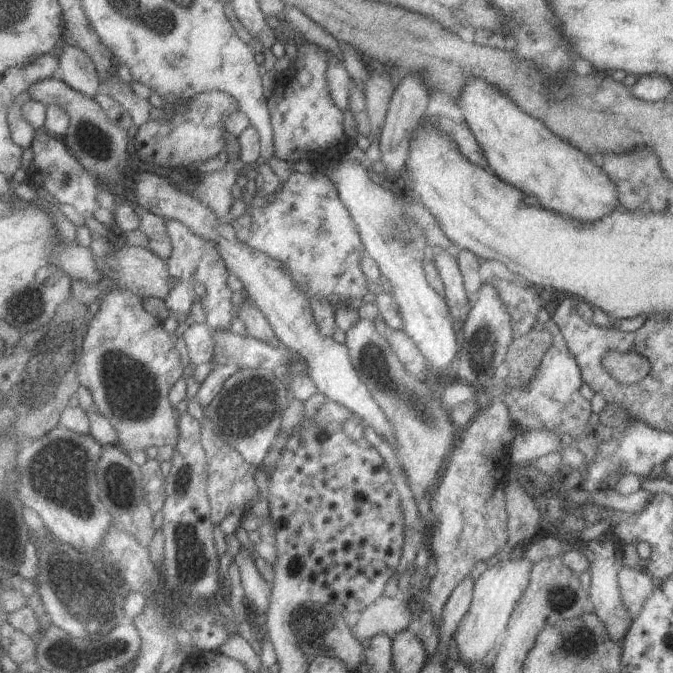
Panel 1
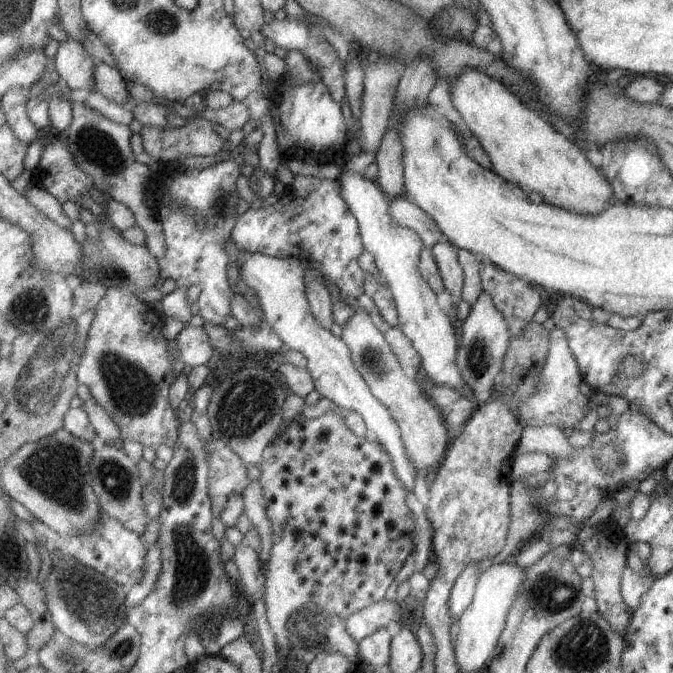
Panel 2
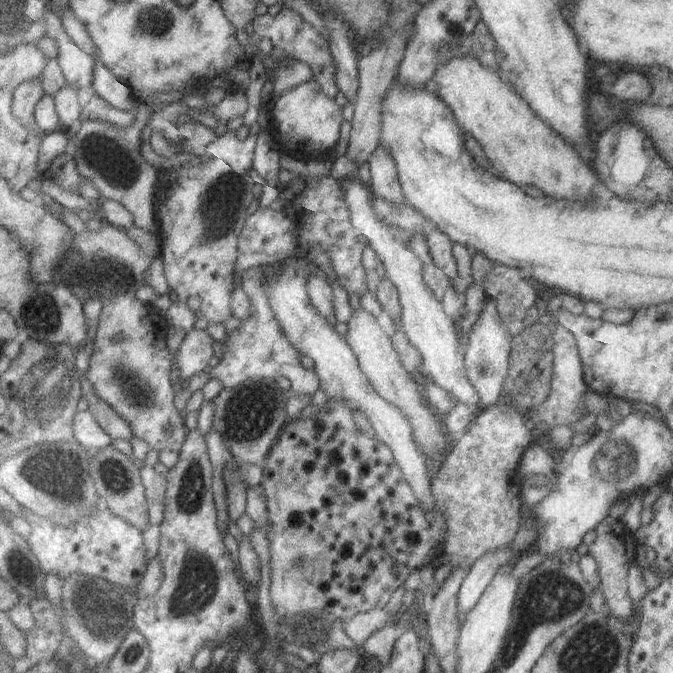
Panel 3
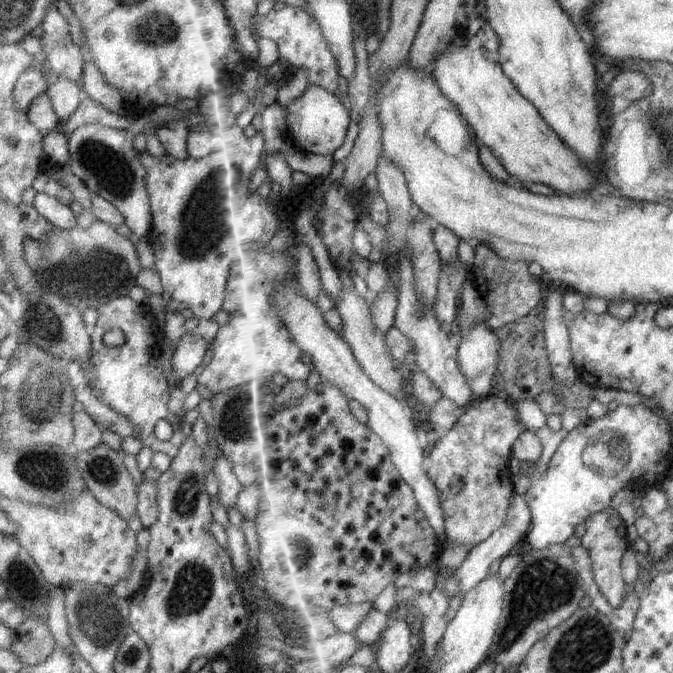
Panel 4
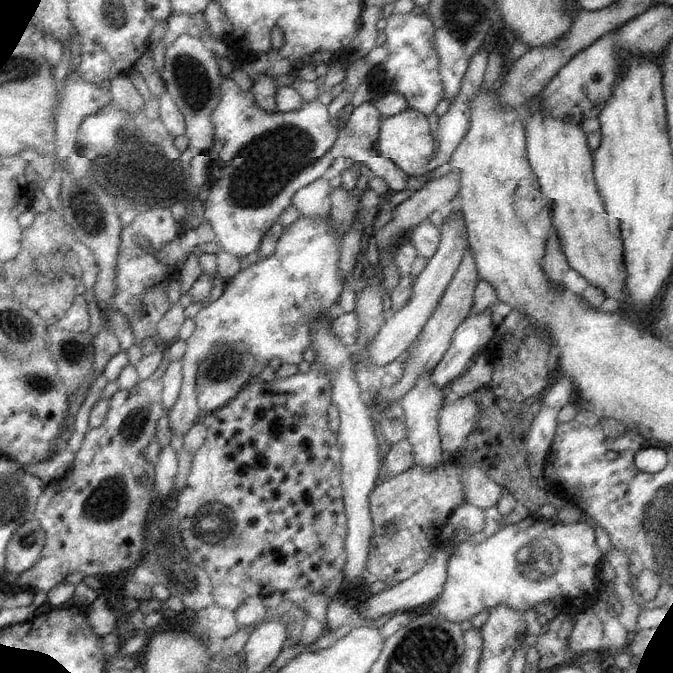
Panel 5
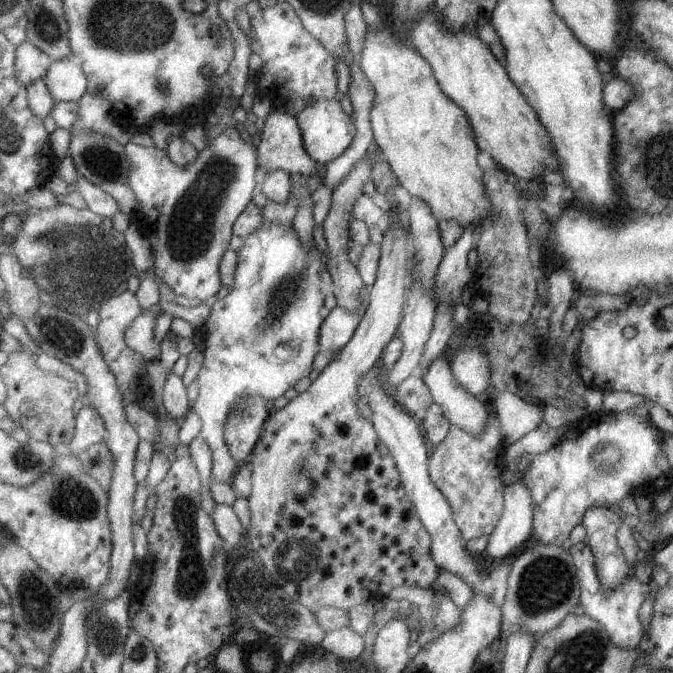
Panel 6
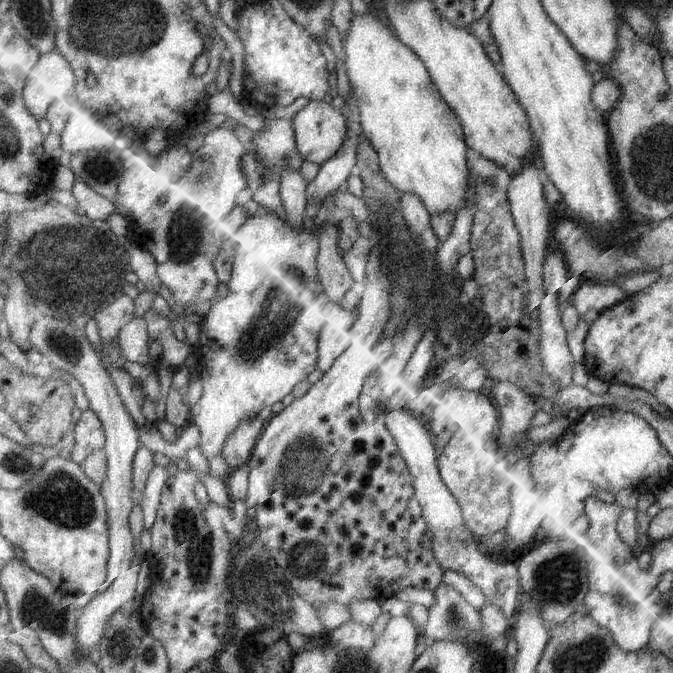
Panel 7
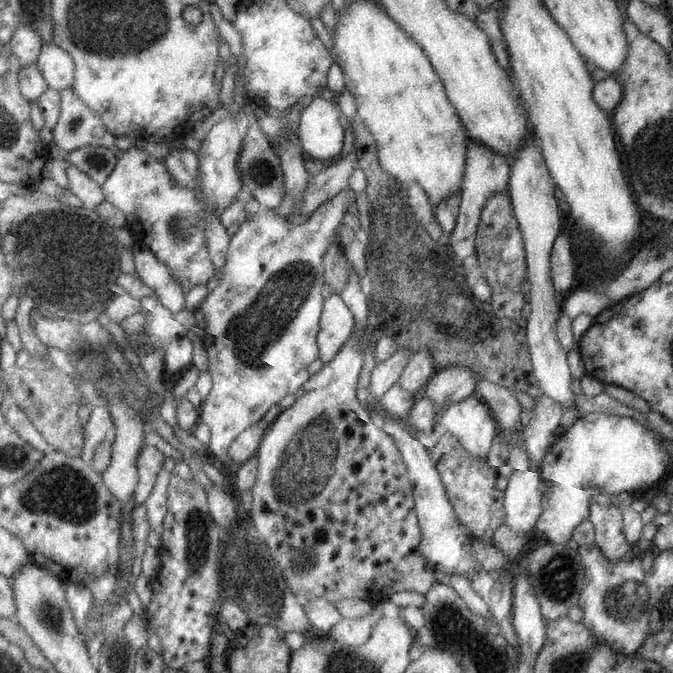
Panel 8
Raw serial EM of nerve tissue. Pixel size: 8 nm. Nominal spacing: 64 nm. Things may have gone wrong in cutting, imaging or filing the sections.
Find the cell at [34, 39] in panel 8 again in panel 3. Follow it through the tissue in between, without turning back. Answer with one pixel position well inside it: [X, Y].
[30, 93]

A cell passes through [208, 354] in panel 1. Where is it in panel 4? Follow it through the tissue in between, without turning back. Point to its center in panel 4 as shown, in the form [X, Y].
[193, 349]

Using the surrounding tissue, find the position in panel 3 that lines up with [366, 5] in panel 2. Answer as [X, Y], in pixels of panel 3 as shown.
[360, 2]

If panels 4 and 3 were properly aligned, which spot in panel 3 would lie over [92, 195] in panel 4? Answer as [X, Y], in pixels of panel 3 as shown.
[97, 194]

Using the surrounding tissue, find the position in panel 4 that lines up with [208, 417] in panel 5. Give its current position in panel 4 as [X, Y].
[249, 469]

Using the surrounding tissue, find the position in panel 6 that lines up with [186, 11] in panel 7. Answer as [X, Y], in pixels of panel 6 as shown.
[195, 11]

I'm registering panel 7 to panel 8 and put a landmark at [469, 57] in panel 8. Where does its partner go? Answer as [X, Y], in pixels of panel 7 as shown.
[465, 59]

